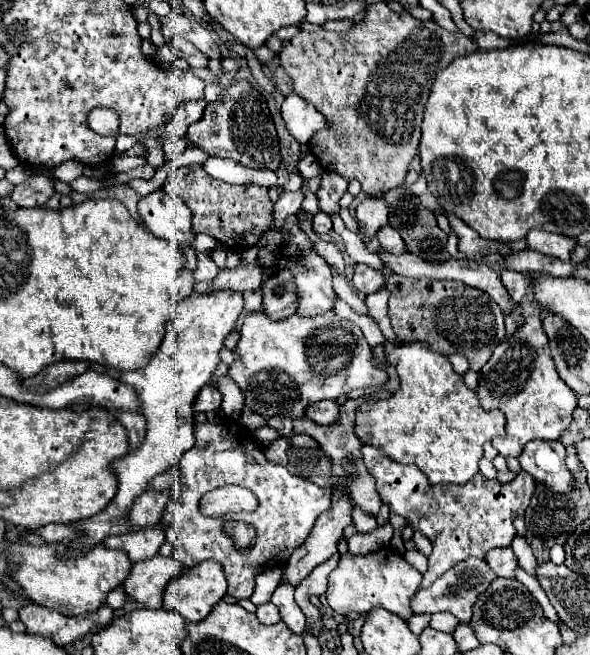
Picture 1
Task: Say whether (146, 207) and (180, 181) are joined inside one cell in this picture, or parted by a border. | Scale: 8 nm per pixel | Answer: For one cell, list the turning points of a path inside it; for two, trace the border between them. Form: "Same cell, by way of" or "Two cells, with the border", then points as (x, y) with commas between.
Two cells, with the border (161, 189), (164, 190), (166, 194), (181, 198), (186, 203), (186, 206), (188, 206), (188, 208), (191, 210), (191, 229), (195, 235)

